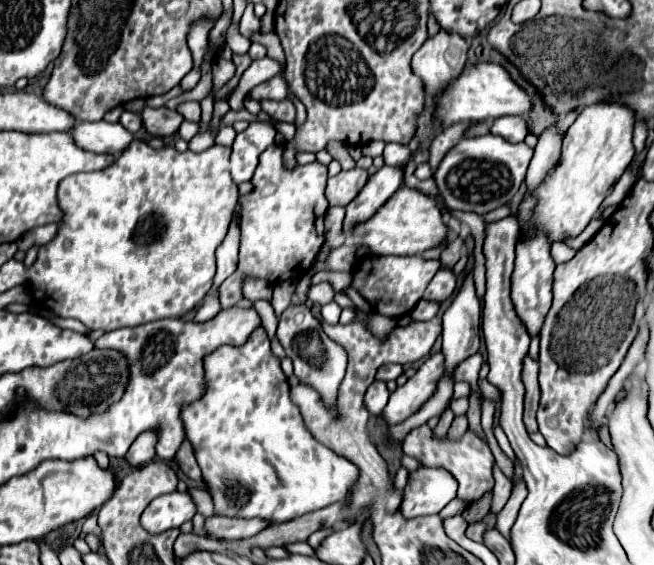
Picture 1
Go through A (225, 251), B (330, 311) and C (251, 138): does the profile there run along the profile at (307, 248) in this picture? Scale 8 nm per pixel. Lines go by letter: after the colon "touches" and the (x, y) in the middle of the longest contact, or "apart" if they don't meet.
A: touches (238, 249)
B: apart
C: touches (258, 159)

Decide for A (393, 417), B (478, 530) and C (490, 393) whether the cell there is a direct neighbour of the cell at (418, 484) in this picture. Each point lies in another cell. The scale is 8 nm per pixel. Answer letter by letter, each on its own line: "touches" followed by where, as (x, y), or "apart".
A: apart
B: apart
C: apart

